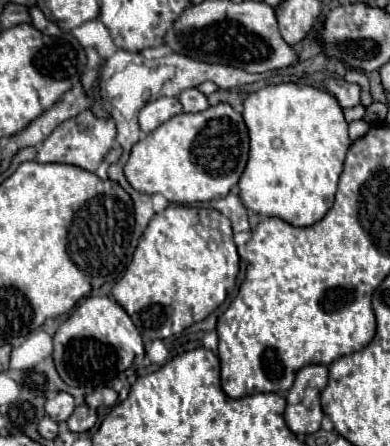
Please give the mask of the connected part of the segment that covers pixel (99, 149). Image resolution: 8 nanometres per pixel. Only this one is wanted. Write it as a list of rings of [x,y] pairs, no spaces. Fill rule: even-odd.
[[[81,111],[79,115],[63,121],[53,129],[53,133],[39,145],[39,163],[69,163],[87,171],[95,171],[99,161],[109,153],[117,135],[117,125],[111,117],[97,117],[93,111]]]

